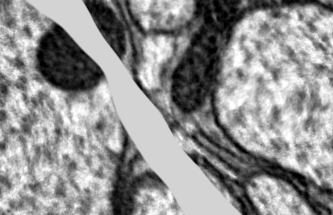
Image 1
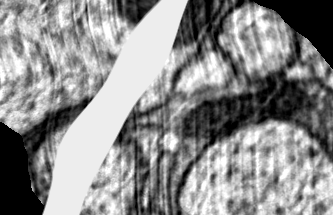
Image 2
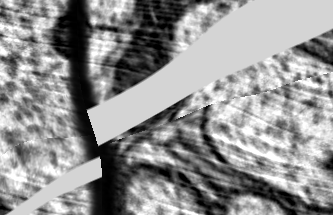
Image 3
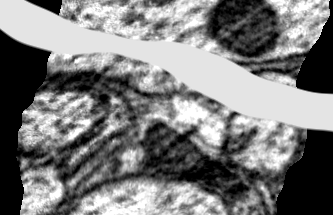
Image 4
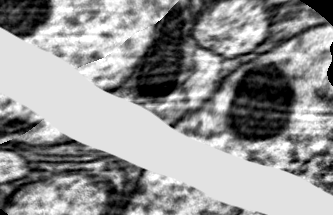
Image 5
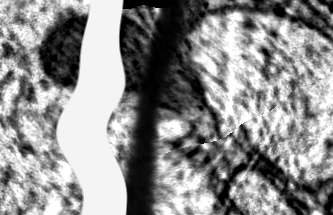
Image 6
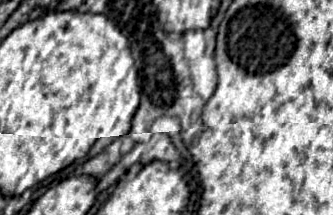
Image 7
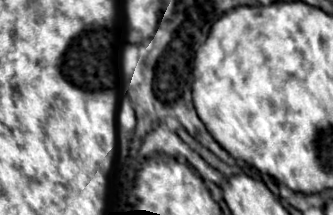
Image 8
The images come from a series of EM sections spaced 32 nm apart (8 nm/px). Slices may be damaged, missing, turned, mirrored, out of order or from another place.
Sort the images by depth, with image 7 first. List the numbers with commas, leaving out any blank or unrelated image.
7, 6, 2, 3, 1, 8, 4, 5

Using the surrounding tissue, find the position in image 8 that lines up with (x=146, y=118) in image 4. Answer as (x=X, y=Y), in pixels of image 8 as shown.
(x=155, y=111)

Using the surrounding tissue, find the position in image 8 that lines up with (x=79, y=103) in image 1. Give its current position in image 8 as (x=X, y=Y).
(x=98, y=103)

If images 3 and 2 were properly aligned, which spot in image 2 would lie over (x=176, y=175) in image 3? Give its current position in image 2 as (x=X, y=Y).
(x=143, y=171)

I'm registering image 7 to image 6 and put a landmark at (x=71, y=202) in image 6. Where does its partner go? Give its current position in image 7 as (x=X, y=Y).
(x=258, y=183)

